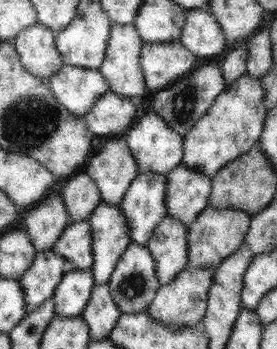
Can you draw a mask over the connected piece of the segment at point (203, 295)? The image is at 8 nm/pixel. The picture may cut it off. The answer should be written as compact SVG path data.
M184 268L173 281L160 286L153 301L148 305L147 313L171 328L193 328L200 323L207 309L208 291L212 286L215 268Z

